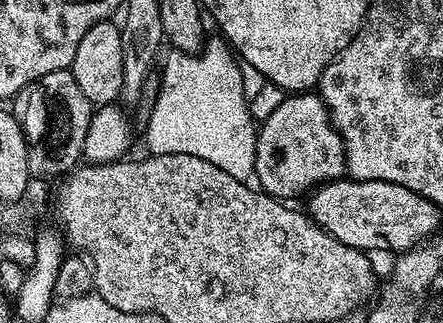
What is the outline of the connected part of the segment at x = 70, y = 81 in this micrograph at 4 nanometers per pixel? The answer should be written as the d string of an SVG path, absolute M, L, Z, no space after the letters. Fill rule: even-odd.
M71 69L42 76L28 96L28 107L22 113L24 138L28 142L28 173L33 179L59 179L77 169L81 161L94 107L82 96L82 88L78 88Z

